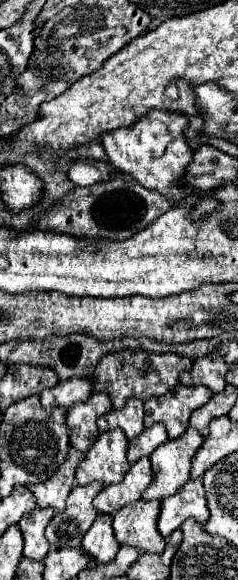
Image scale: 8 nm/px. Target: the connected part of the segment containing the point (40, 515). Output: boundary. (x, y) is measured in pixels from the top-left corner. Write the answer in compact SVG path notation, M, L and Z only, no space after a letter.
M38 507L20 519L18 527L24 535L24 557L34 559L34 561L36 559L42 561L46 557L50 545L44 537L44 529L50 523L52 515L54 515L54 509L40 509Z

